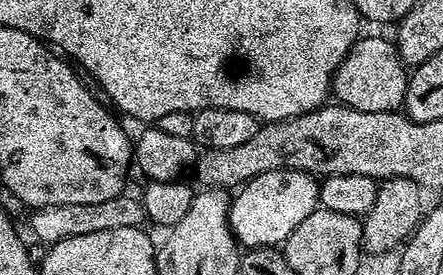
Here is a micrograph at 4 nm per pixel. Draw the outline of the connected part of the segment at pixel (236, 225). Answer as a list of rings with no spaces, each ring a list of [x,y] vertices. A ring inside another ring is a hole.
[[[303,169],[268,171],[246,182],[233,194],[230,202],[230,230],[238,238],[239,246],[247,250],[281,246],[288,239],[288,235],[292,235],[292,231],[296,231],[296,227],[300,227],[300,223],[304,223],[304,219],[308,219],[308,215],[312,215],[312,211],[319,208],[318,186],[315,174],[306,173]]]

